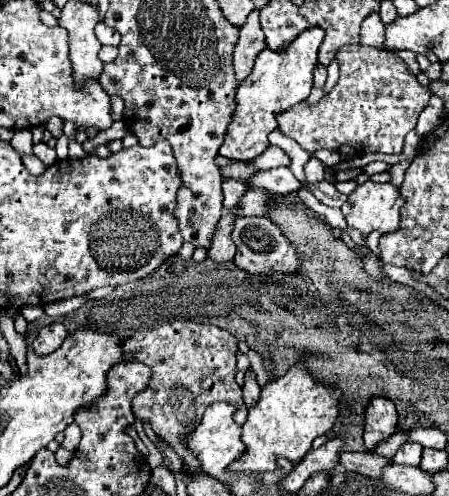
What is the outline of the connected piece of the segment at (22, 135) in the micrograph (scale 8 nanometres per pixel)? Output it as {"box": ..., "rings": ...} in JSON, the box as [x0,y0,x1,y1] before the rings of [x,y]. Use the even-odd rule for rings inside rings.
{"box":[11,129,33,156],"rings":[[[30,129],[15,131],[15,136],[11,140],[13,148],[19,152],[21,156],[32,153],[33,140]]]}

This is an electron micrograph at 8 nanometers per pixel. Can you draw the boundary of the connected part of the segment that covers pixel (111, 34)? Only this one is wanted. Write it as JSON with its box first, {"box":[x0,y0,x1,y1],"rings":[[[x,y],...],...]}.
{"box":[97,22,121,46],"rings":[[[105,22],[97,24],[97,38],[99,38],[101,44],[109,44],[109,46],[117,46],[119,40],[121,40],[119,32],[113,30],[113,28],[109,28]]]}

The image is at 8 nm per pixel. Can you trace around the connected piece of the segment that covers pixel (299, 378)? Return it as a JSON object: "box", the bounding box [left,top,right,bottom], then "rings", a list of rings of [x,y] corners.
{"box":[231,362,341,472],"rings":[[[297,362],[289,372],[269,382],[261,390],[257,406],[249,410],[247,422],[243,424],[243,436],[247,450],[235,460],[231,472],[271,472],[275,470],[275,456],[285,456],[297,464],[309,450],[317,436],[323,436],[333,428],[341,408],[341,390],[317,382],[303,362]]]}

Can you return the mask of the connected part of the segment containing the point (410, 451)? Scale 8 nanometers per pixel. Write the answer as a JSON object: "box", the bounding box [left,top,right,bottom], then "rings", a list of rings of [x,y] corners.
{"box":[393,442,423,466],"rings":[[[407,442],[407,444],[403,444],[397,450],[397,454],[393,456],[393,462],[395,464],[407,464],[407,466],[419,466],[419,462],[421,462],[421,450],[423,450],[421,444]]]}

